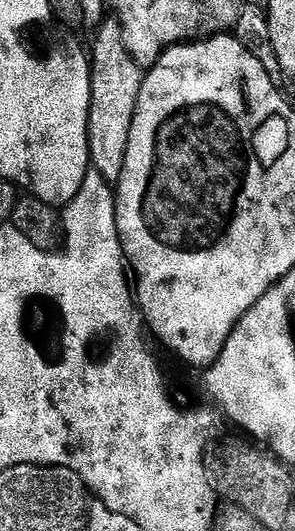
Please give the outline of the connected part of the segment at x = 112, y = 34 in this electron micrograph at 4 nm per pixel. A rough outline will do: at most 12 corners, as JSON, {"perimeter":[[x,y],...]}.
{"perimeter":[[115,18],[92,51],[88,146],[112,181],[124,168],[145,72]]}

